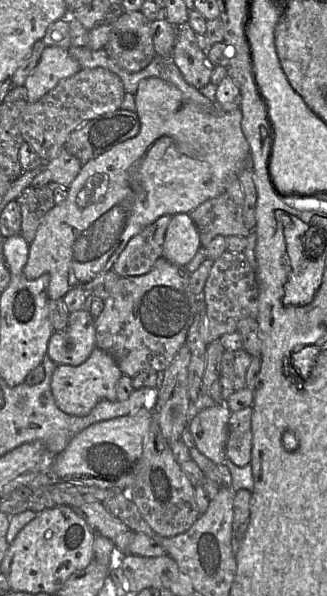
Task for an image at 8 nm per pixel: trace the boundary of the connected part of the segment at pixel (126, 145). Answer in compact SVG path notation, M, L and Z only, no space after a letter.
M148 77L141 80L134 97L136 114L140 120L139 133L133 138L118 144L109 151L90 160L81 167L79 174L68 188L66 200L59 205L55 205L46 213L39 225L34 240L29 244L28 260L23 268L23 274L28 280L35 280L43 274L49 274L50 280L47 297L50 301L63 298L70 290L75 288L84 288L91 291L104 275L112 270L114 263L131 238L141 233L144 228L153 224L164 215L189 214L203 202L221 195L230 182L238 177L245 159L250 156L250 147L242 130L242 113L240 108L233 111L224 111L217 102L213 102L214 110L205 110L202 106L198 106L185 99L175 85L158 77Z

